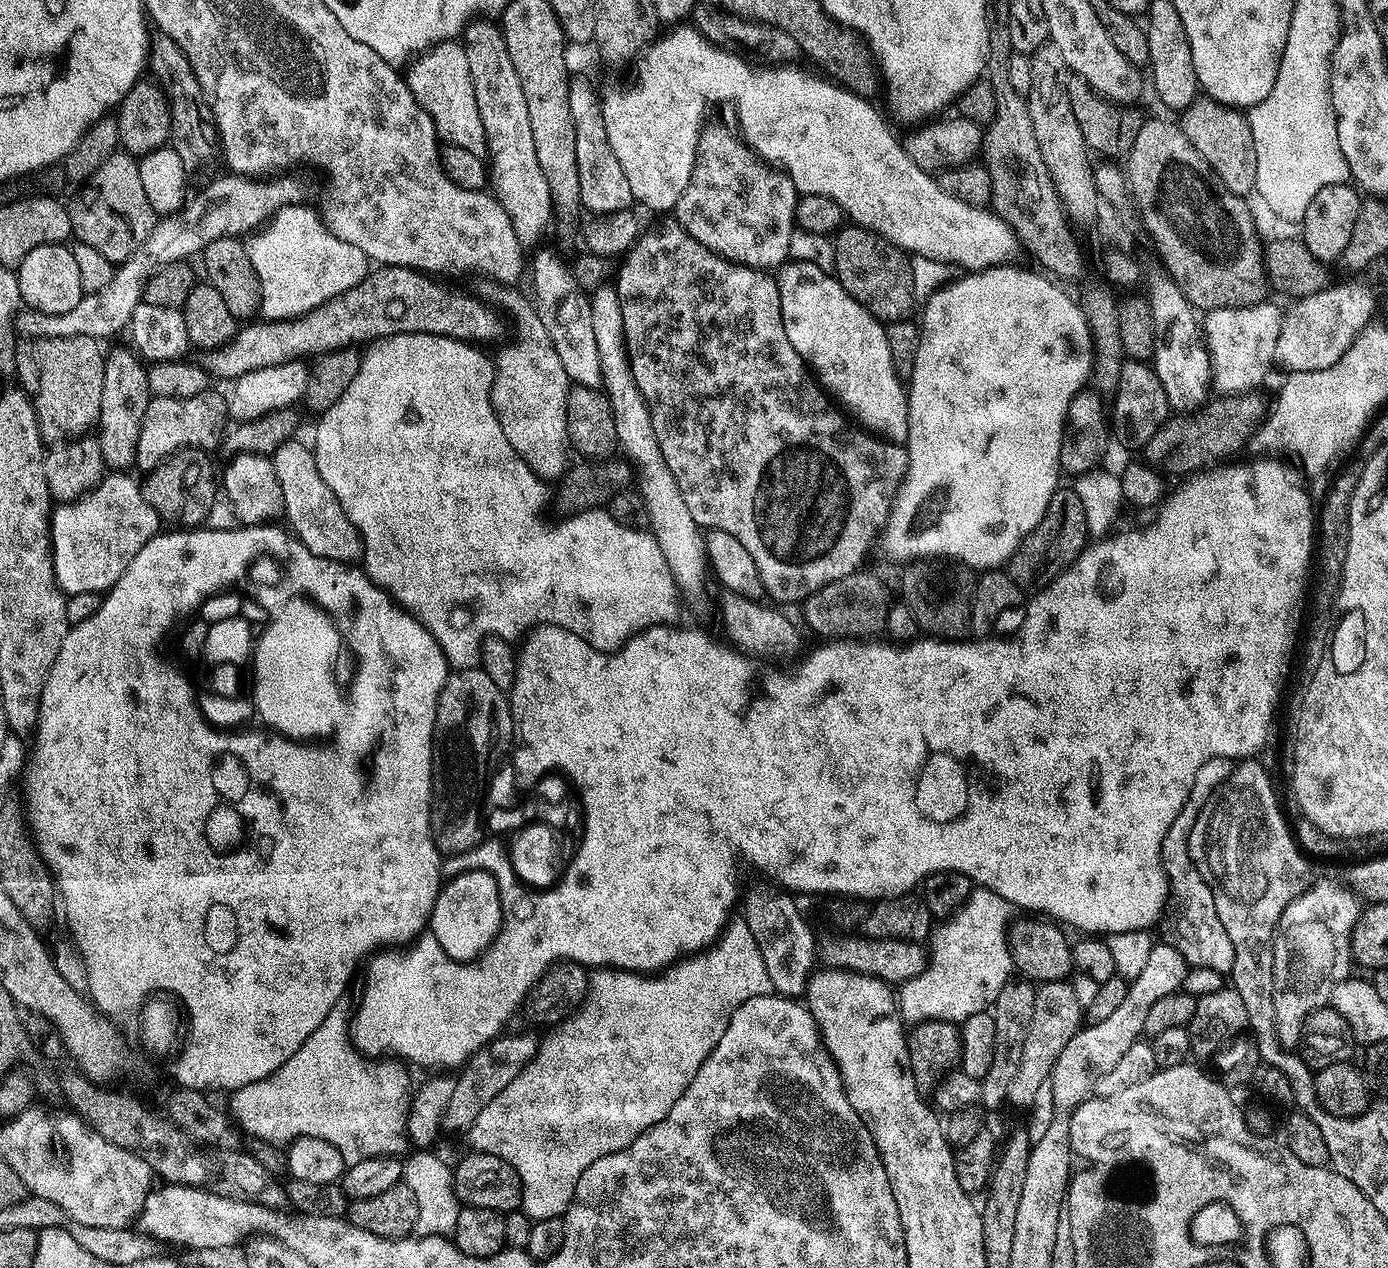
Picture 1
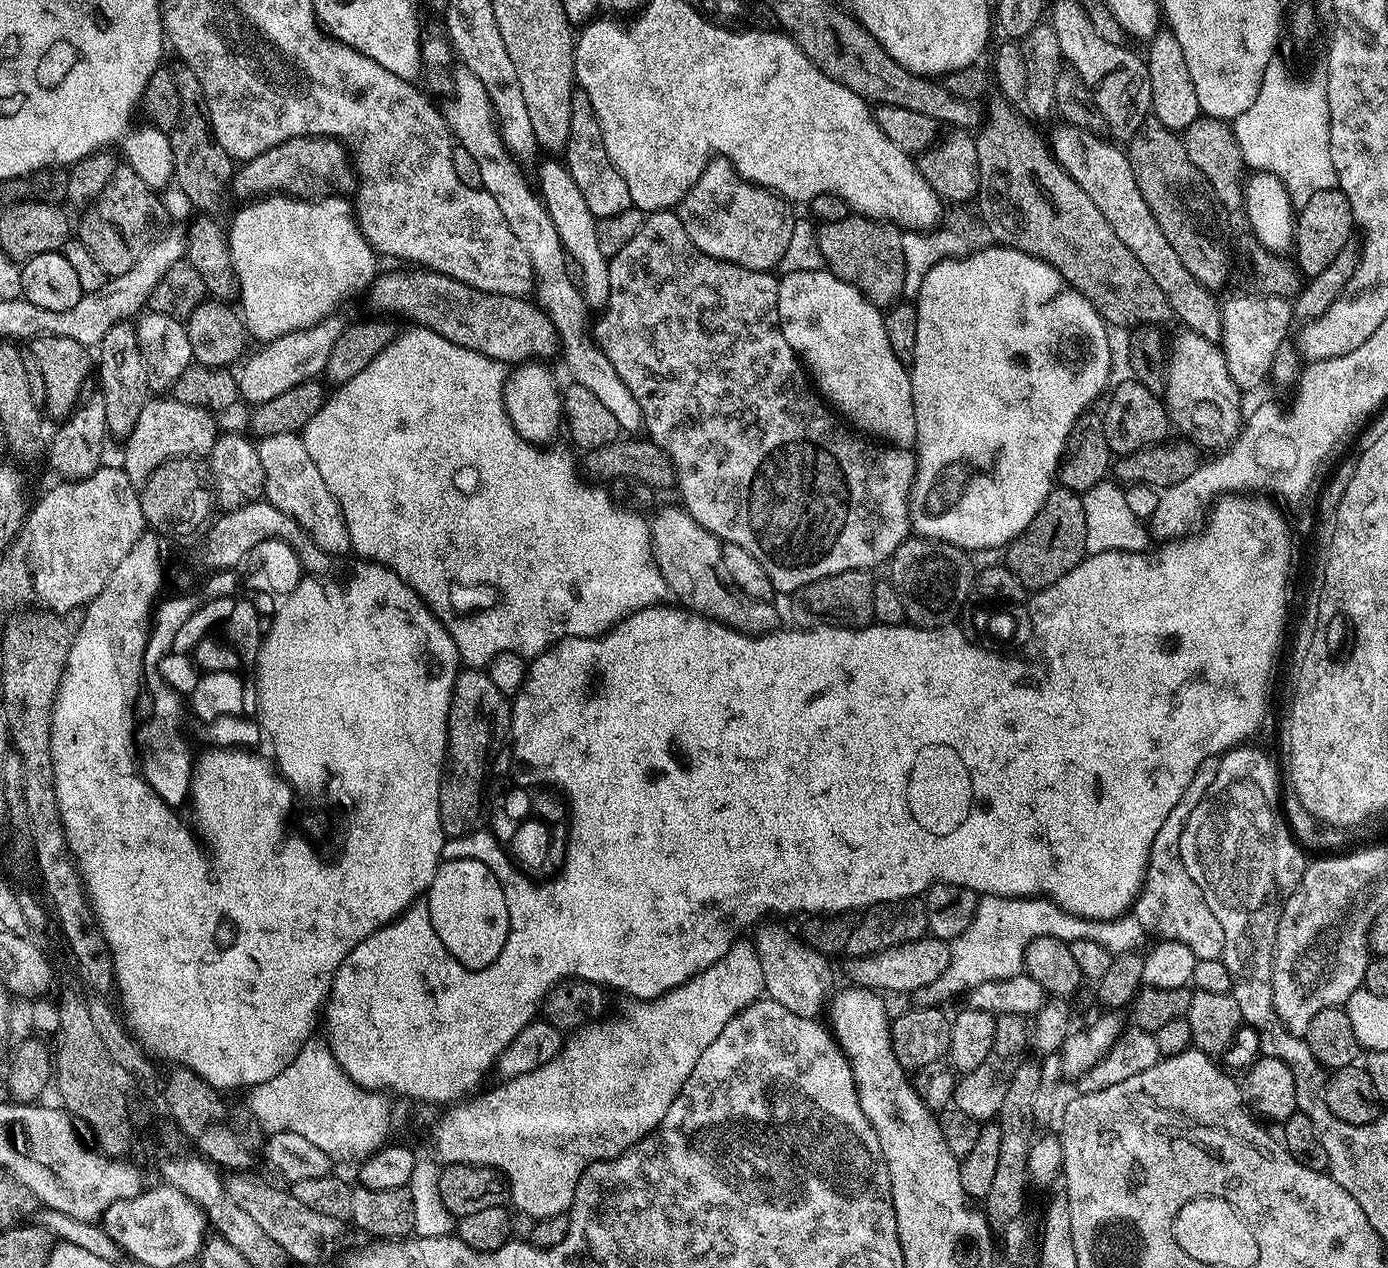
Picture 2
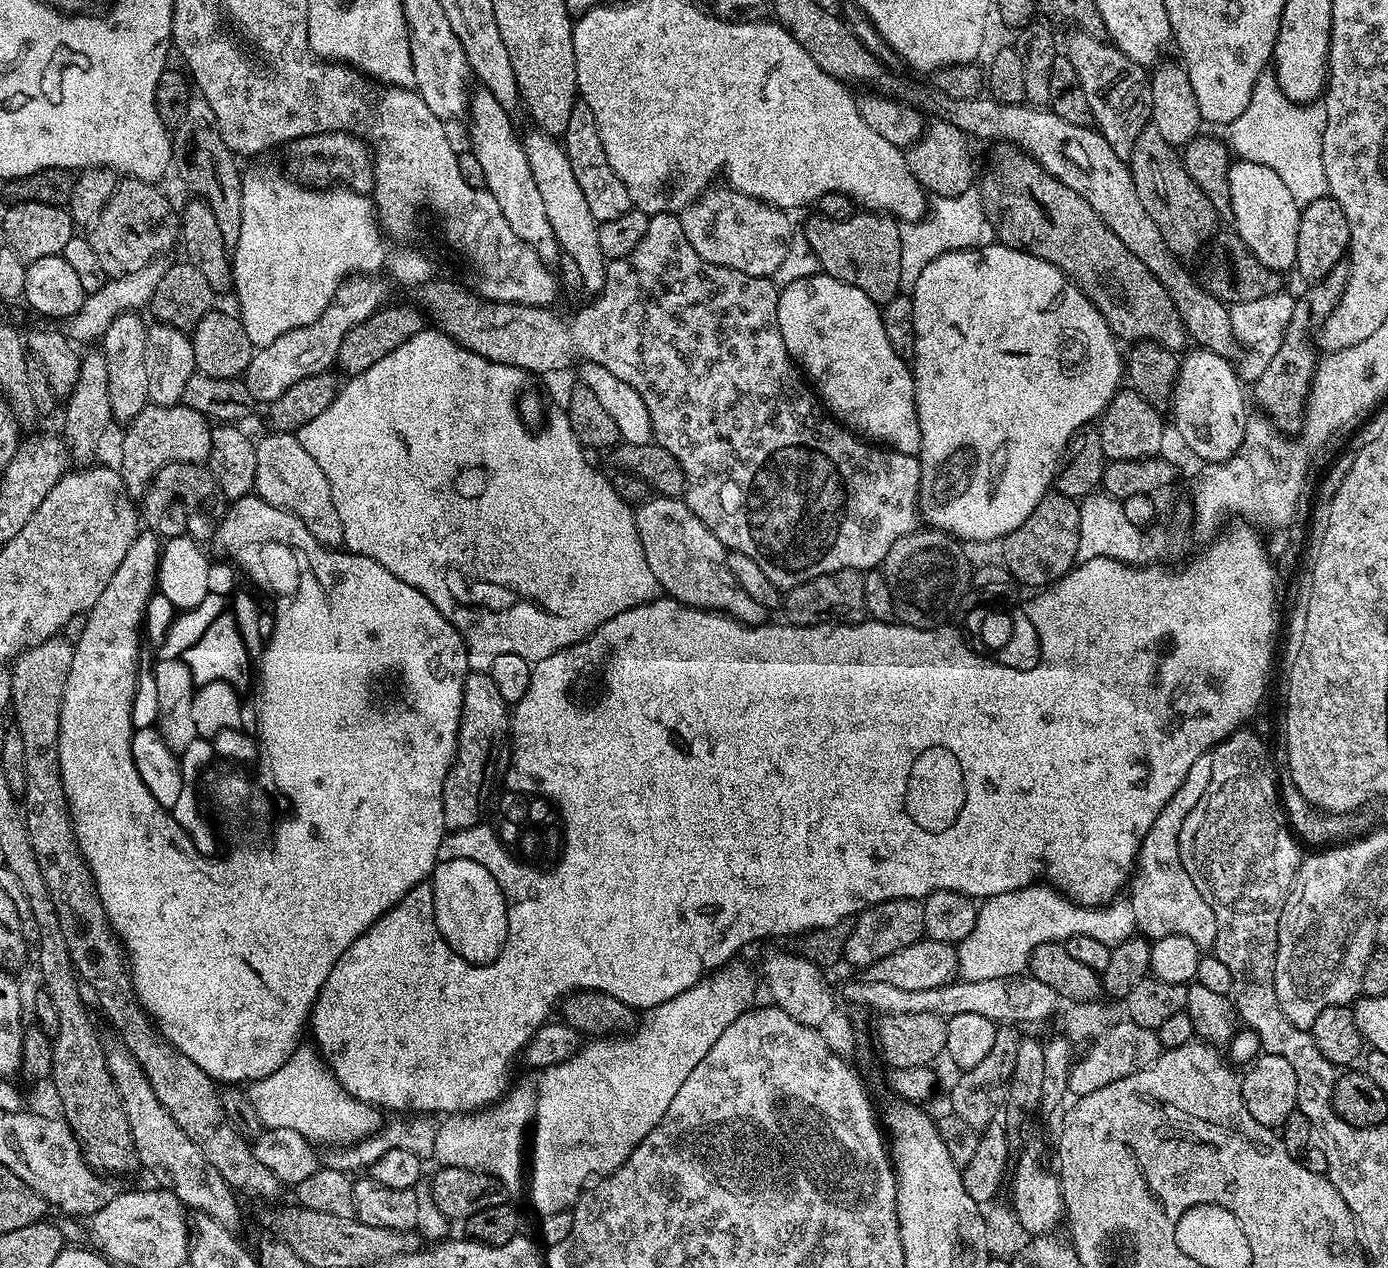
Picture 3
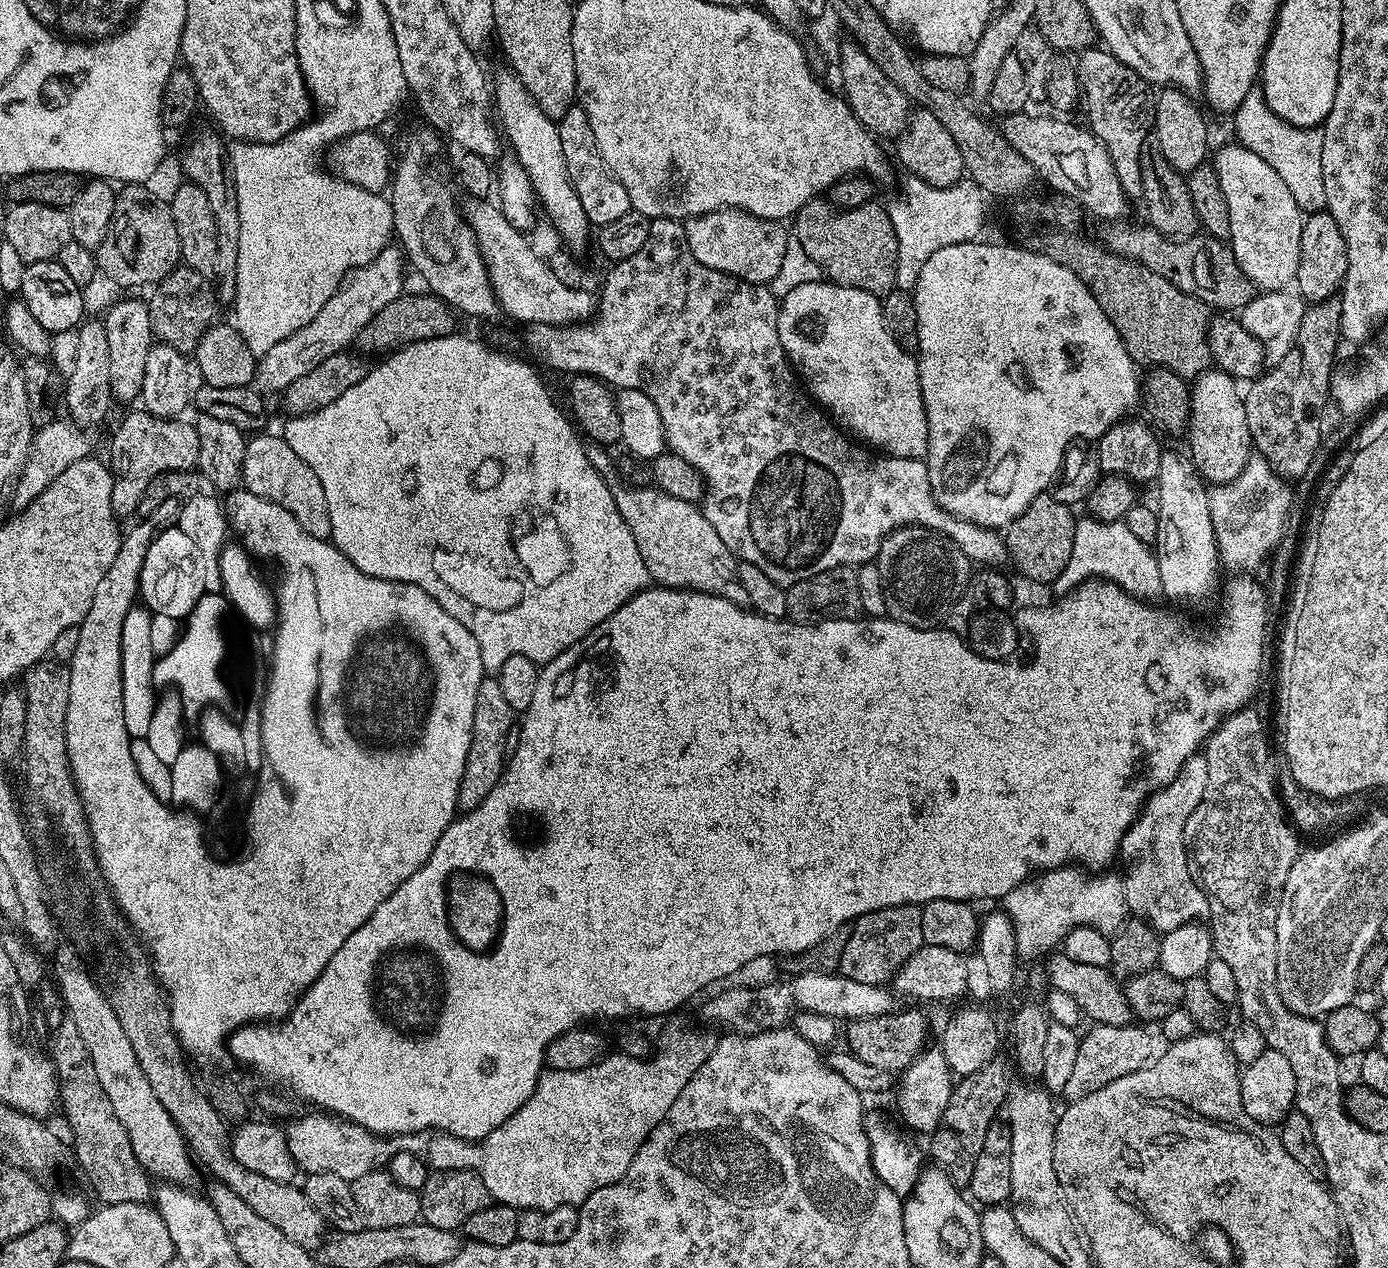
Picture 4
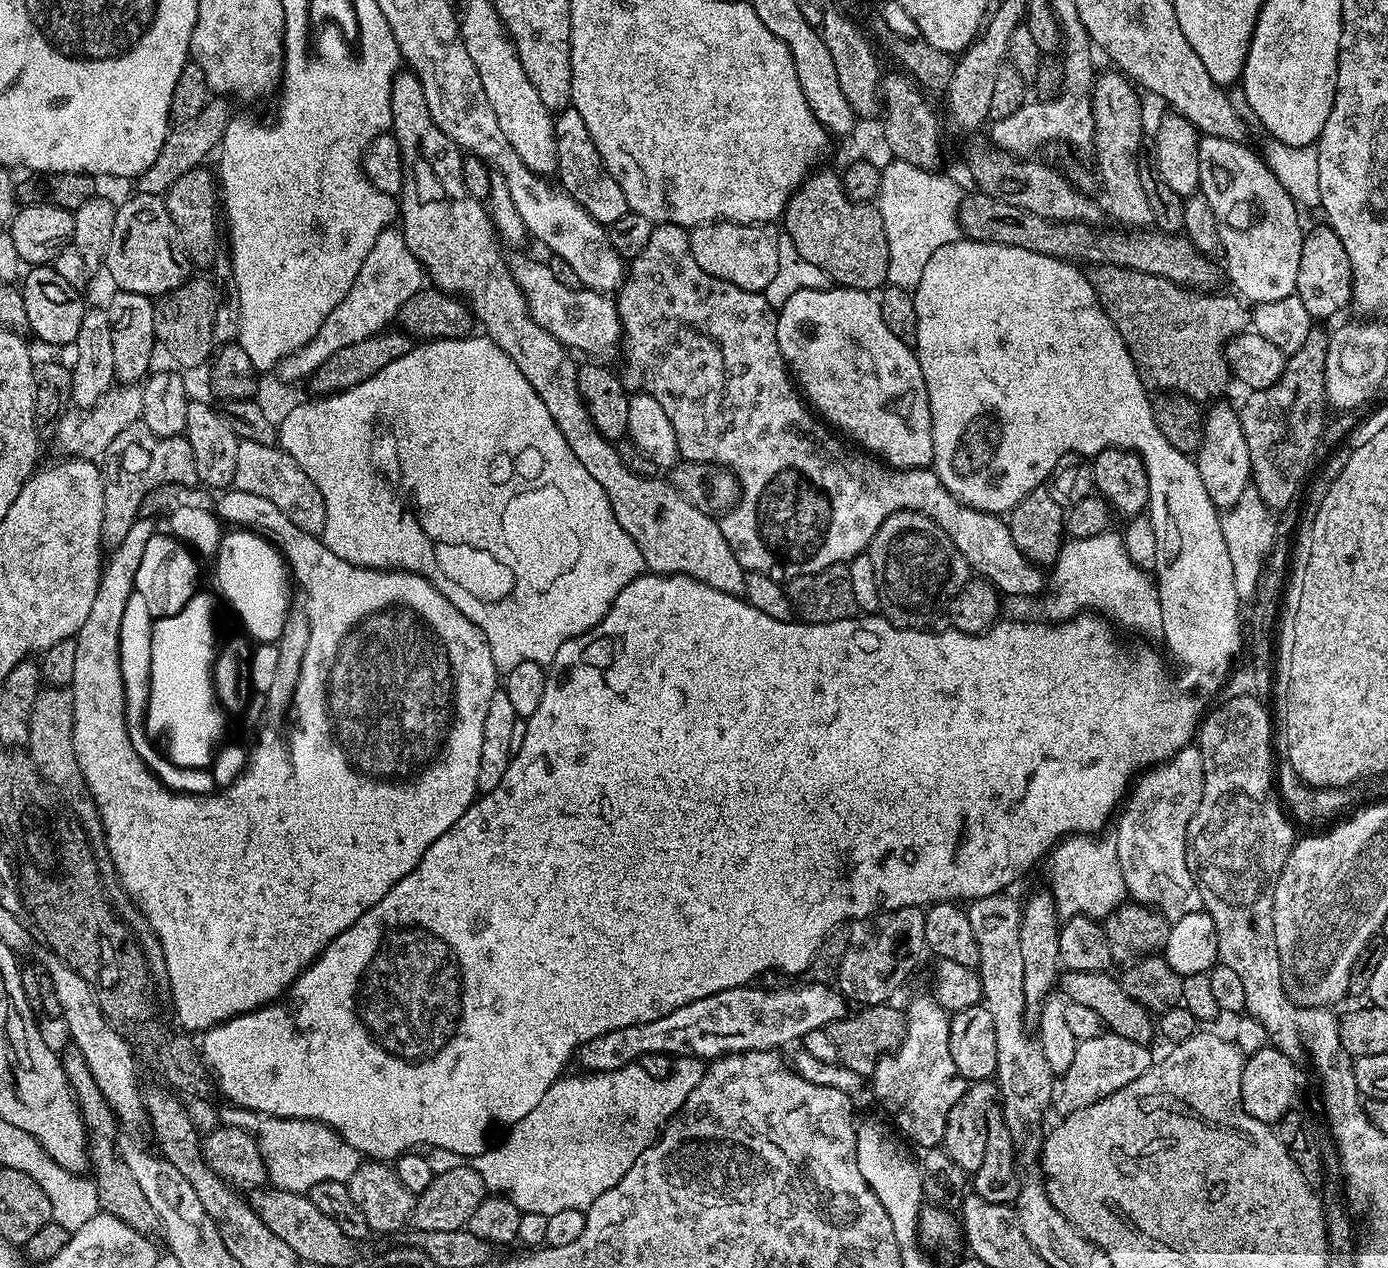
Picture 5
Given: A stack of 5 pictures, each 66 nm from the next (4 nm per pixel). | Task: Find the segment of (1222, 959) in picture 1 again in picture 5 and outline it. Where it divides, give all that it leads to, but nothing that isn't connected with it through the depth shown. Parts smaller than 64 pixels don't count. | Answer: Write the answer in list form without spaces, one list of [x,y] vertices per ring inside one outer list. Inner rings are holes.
[[[1189,746],[1178,750],[1163,764],[1147,769],[1131,785],[1122,804],[1123,811],[1119,813],[1120,821],[1118,821],[1119,816],[1115,821],[1115,824],[1117,823],[1116,836],[1114,835],[1116,857],[1118,866],[1122,870],[1122,878],[1126,878],[1128,896],[1137,904],[1145,904],[1147,908],[1156,909],[1170,922],[1183,918],[1186,914],[1201,911],[1204,906],[1202,894],[1188,865],[1188,827],[1190,818],[1194,818],[1198,810],[1198,802],[1202,802],[1203,785],[1202,754],[1199,747]]]

